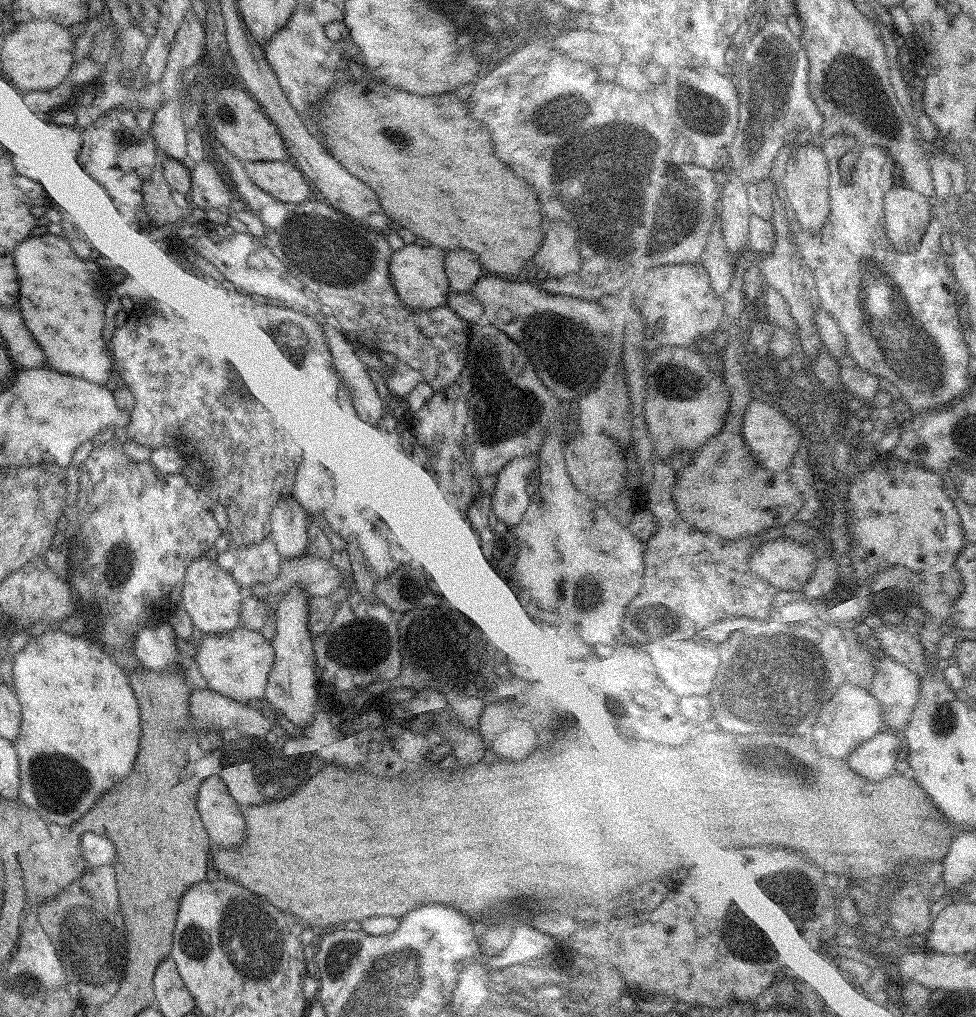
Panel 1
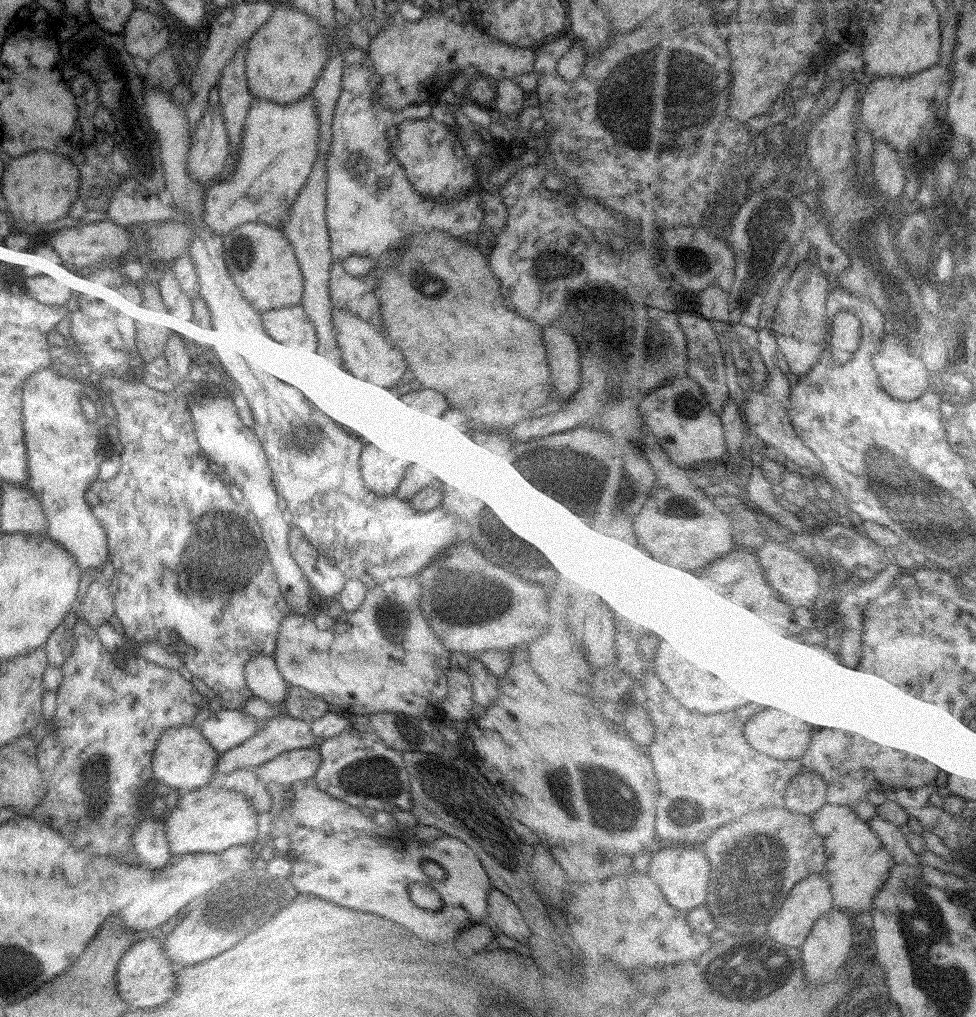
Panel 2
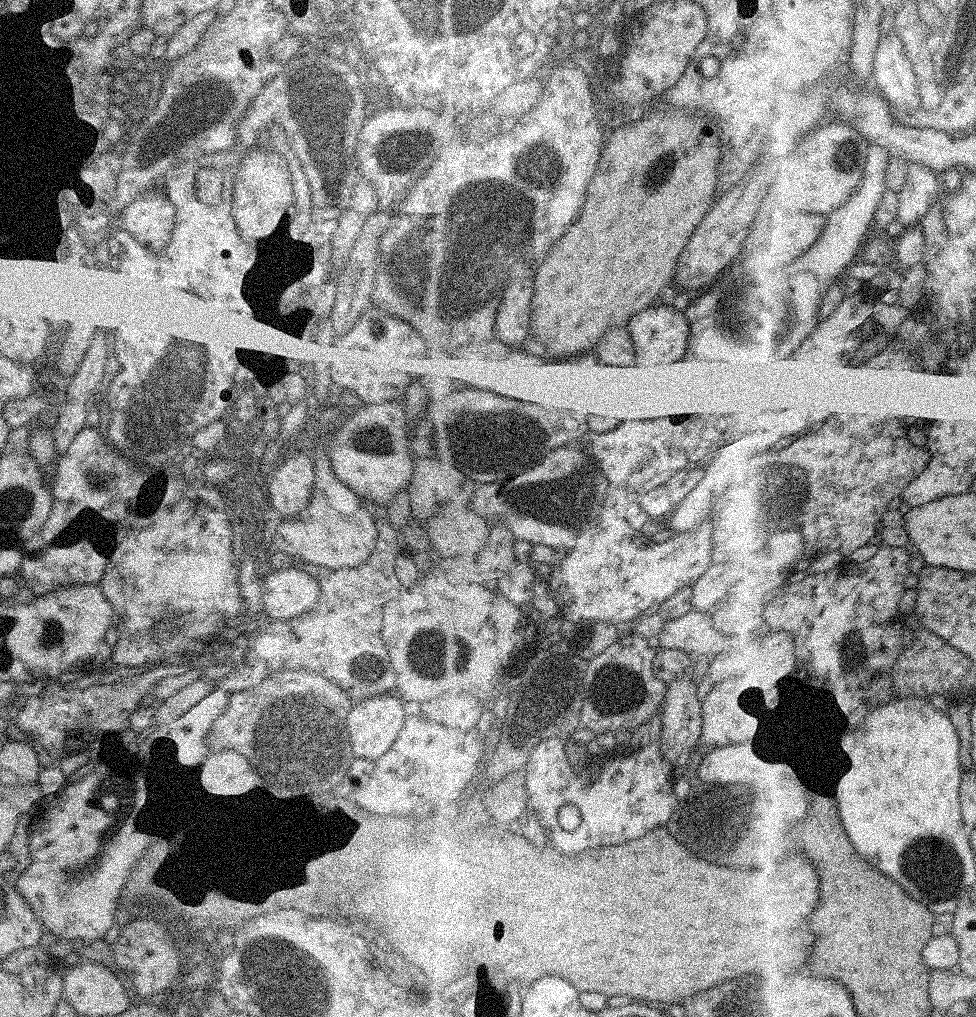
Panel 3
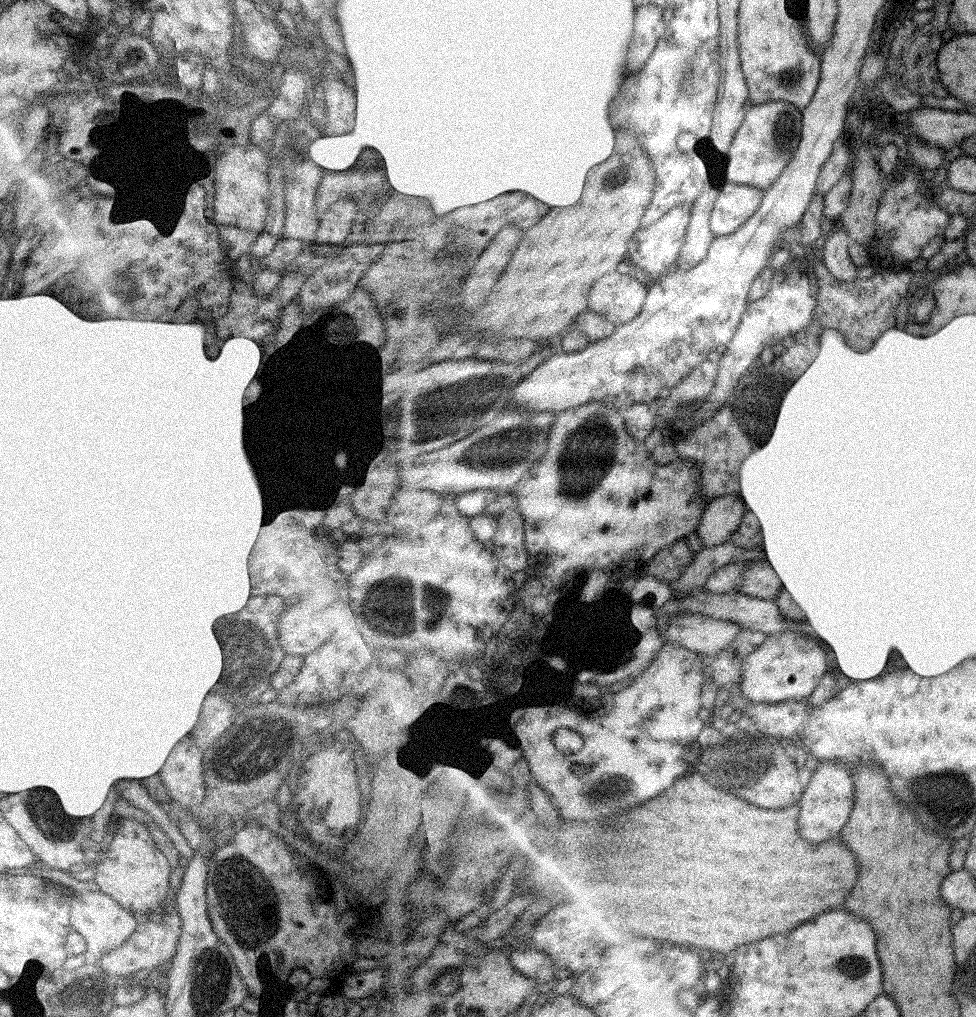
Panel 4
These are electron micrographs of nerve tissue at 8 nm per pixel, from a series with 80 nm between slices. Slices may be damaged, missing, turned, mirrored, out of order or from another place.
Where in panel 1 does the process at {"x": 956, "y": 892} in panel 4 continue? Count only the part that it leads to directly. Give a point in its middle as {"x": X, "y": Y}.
{"x": 95, "y": 849}

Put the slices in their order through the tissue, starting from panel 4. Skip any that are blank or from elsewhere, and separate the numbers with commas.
4, 2, 3, 1

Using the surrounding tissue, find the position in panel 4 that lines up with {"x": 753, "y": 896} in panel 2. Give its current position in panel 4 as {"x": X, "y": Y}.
{"x": 239, "y": 672}

